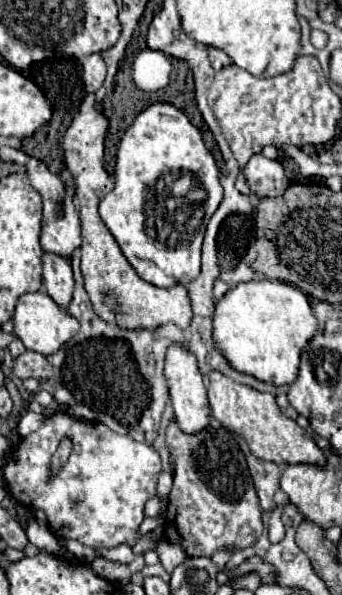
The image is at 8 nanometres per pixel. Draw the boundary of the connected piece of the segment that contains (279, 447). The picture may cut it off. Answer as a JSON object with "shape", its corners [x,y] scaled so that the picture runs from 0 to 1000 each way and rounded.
{"shape":[[[614,625],[614,645],[608,645],[608,672],[620,699],[673,726],[690,726],[708,733],[731,753],[731,760],[760,770],[801,780],[953,780],[947,760],[924,750],[912,733],[883,723],[854,703],[836,703],[825,689],[813,689],[813,679],[795,662],[749,659],[725,649],[690,645],[673,635],[661,635],[643,625]]]}

